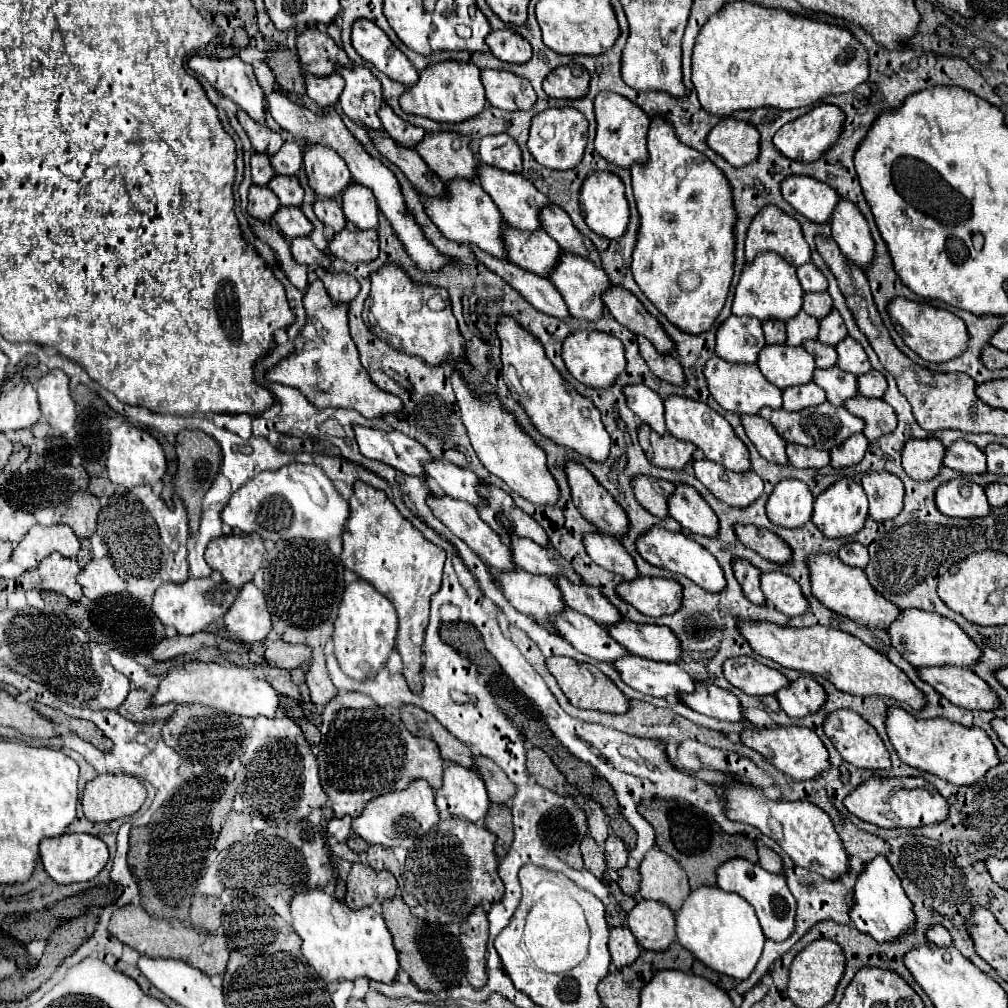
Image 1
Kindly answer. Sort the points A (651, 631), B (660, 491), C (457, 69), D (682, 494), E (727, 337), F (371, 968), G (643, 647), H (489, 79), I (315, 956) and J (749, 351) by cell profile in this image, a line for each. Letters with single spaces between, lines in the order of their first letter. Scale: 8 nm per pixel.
A G
B
C
D
E J
F I
H

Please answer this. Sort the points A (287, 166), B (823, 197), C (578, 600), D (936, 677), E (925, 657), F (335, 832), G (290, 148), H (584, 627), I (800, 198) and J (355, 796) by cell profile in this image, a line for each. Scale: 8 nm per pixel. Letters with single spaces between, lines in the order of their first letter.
A G
B I
C
D
E
F
H
J

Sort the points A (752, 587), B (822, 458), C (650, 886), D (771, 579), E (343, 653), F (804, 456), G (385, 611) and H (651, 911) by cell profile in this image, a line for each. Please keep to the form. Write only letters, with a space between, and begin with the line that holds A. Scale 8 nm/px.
A
B F
C
D
E G
H

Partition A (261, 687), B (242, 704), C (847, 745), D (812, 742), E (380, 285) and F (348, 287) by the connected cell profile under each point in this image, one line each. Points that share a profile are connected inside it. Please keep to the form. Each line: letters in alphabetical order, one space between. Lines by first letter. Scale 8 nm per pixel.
A B
C
D
E
F

